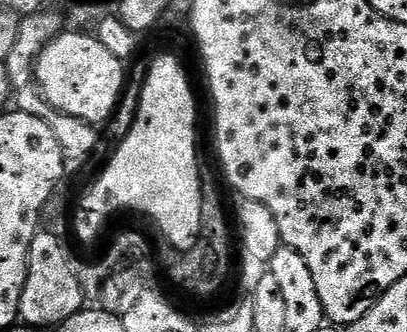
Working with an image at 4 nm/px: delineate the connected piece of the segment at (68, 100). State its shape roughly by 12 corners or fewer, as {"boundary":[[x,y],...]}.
{"boundary":[[61,32],[34,82],[91,124],[116,110],[124,66],[91,33]]}

